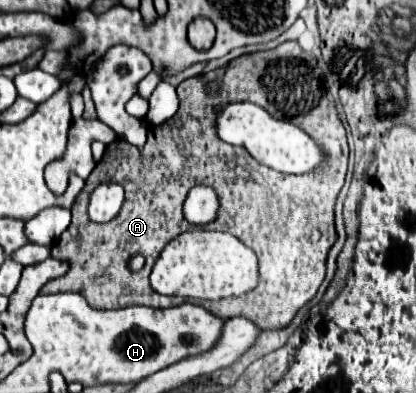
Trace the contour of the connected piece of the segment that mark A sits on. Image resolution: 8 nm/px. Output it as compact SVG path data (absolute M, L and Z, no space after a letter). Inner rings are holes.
M286 41L278 45L276 49L270 51L258 51L250 55L242 55L234 61L230 61L226 67L218 71L204 73L202 77L190 77L182 81L178 87L178 99L180 107L176 115L162 125L152 125L148 127L148 141L144 147L134 147L126 143L124 139L112 141L106 151L102 161L96 165L90 155L88 159L76 159L76 169L94 169L90 171L90 177L86 179L86 185L82 193L76 197L72 205L72 223L70 227L62 233L58 243L52 247L52 257L68 261L68 273L46 283L40 293L62 293L62 291L74 291L82 293L88 303L96 309L120 309L120 307L130 307L130 305L146 305L146 307L174 307L180 303L186 303L186 299L176 299L176 297L164 297L152 291L148 283L150 269L154 261L158 259L160 251L168 245L168 241L176 239L180 233L188 229L210 229L210 231L226 231L236 235L244 245L254 249L260 261L260 285L256 291L250 291L246 297L240 299L230 299L230 301L204 301L204 309L212 311L216 317L228 321L232 317L246 317L256 323L260 331L278 331L290 325L290 321L296 317L298 309L304 307L312 297L318 293L324 277L326 277L326 257L330 247L334 245L338 233L334 225L334 205L338 199L338 193L344 185L344 175L346 175L346 163L348 163L348 143L346 143L346 131L338 119L338 113L334 109L334 101L328 99L328 93L324 89L324 77L320 73L320 67L314 59L310 59L296 41ZM212 81L222 81L222 87L214 93L208 91L208 83ZM232 101L252 101L260 107L264 107L270 115L278 115L284 119L290 119L296 123L300 129L304 129L310 137L316 137L318 143L324 143L326 153L328 153L328 163L326 171L314 171L308 175L284 175L276 173L274 169L268 169L266 165L256 163L252 155L244 147L234 147L228 145L220 139L216 139L214 133L214 119L216 115ZM100 183L122 183L126 191L124 205L120 213L110 221L110 223L94 223L88 219L88 197L90 193L100 185ZM194 185L208 185L216 191L220 209L218 217L212 223L206 225L192 225L186 221L182 213L184 199L188 191ZM134 255L144 255L146 263L140 271L130 269L130 259Z

